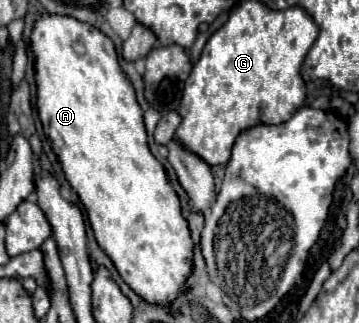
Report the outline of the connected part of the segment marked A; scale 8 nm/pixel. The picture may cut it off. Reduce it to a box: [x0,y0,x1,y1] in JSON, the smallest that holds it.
[31,16,193,306]

